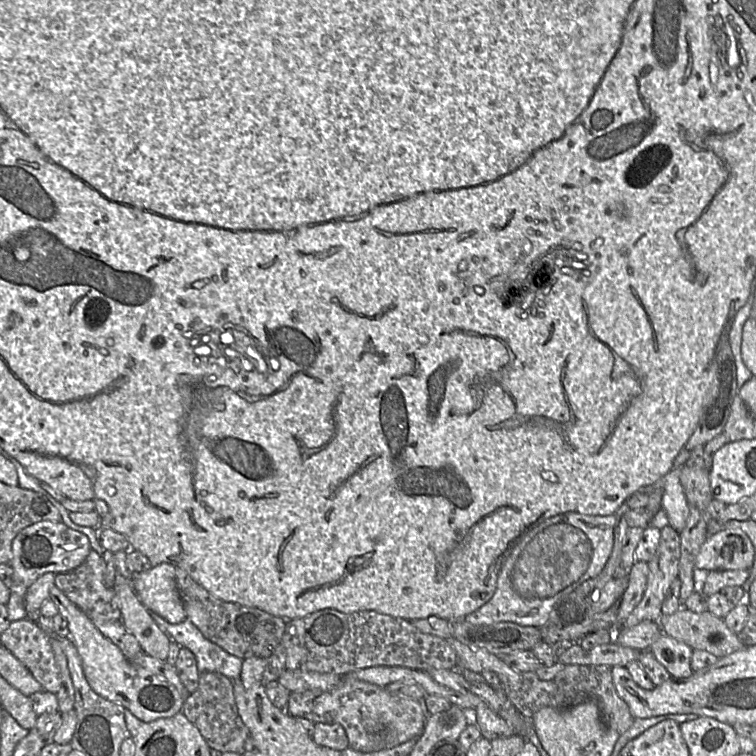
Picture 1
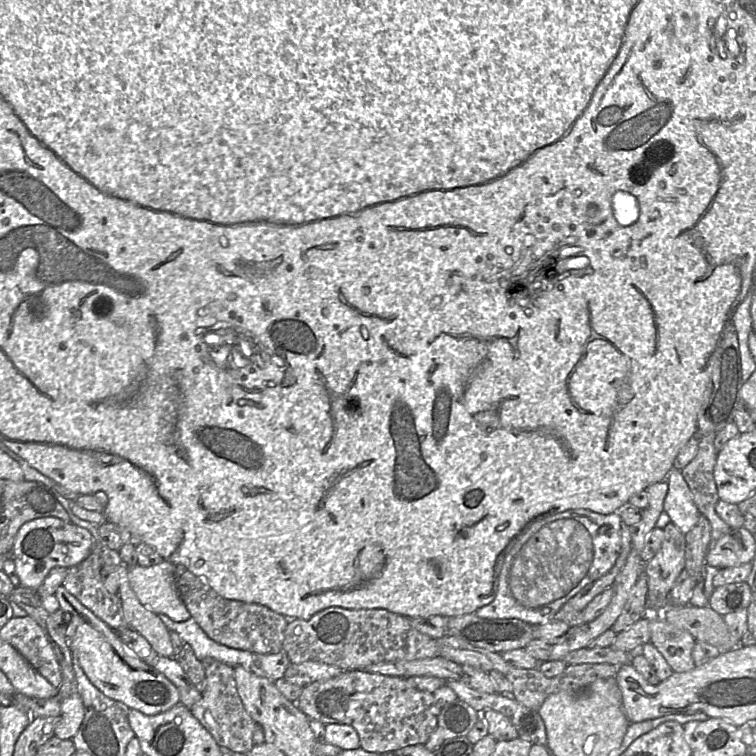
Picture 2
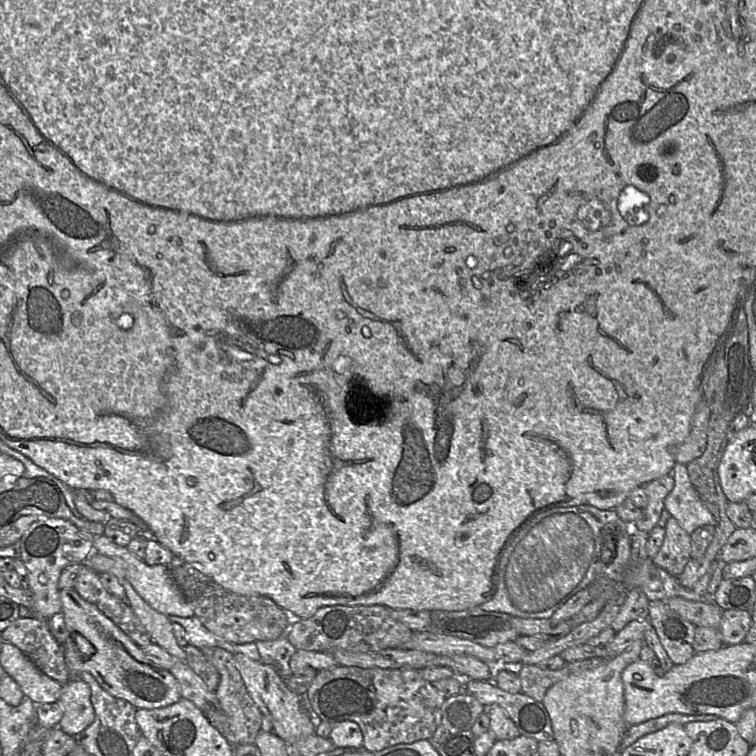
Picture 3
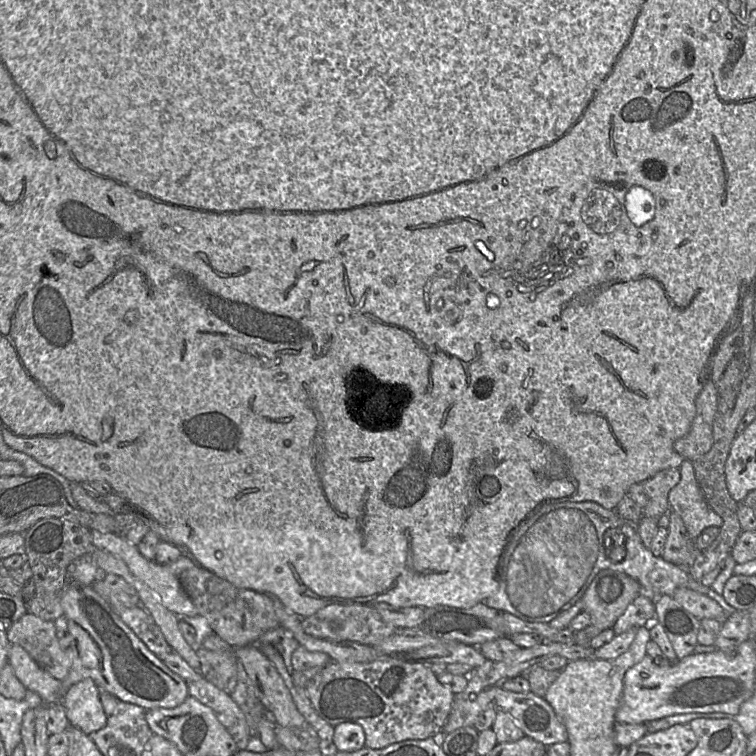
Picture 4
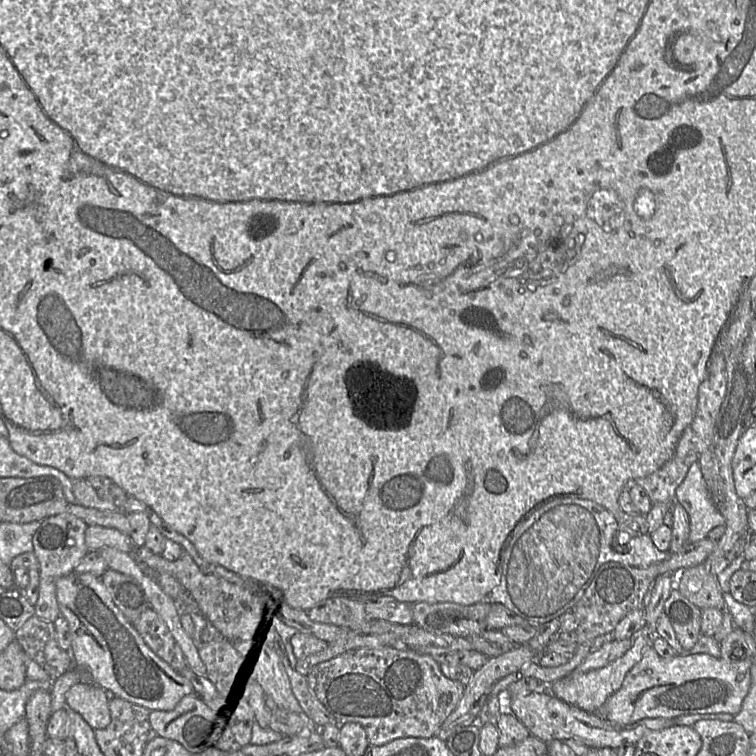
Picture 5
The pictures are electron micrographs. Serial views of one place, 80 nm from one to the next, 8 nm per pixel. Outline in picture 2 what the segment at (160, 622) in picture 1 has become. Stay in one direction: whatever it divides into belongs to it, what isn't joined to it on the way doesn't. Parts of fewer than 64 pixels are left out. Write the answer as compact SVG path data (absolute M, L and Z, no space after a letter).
M164 614L157 615L169 631L179 634L192 647L200 661L210 657L232 667L243 666L250 670L252 665L257 664L256 656L252 652L229 648L209 638L192 617L184 622L175 622Z

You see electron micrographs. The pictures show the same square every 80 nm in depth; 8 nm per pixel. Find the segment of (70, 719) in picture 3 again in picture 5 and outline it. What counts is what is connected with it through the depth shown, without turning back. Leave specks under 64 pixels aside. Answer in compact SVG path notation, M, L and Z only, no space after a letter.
M79 682L66 694L66 707L79 713L94 729L104 729L111 722L108 692L94 683Z

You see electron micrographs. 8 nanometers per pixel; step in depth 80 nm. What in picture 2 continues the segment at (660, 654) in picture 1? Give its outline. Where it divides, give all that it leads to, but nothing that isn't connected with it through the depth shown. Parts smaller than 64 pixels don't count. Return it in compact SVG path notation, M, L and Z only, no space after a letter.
M650 616L650 643L663 655L673 672L688 672L694 662L692 650L694 637L659 616Z

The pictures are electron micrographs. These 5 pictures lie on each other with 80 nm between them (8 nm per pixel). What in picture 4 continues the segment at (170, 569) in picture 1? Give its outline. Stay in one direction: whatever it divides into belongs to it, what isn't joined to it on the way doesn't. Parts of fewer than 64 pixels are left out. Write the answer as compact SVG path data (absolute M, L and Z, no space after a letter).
M91 530L90 532L92 535L93 549L107 550L122 559L128 566L130 572L153 590L168 610L176 615L186 615L189 617L198 615L198 610L192 600L182 588L177 577L166 567L166 564L158 564L146 559L141 555L135 545L130 544L114 532L101 533L96 530Z

